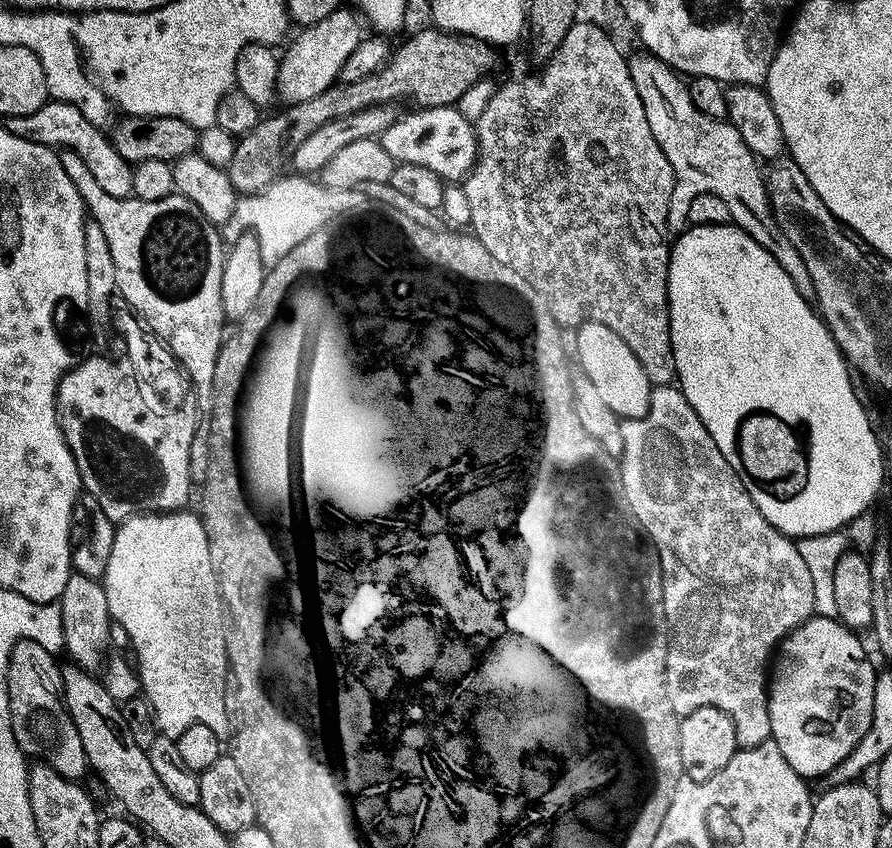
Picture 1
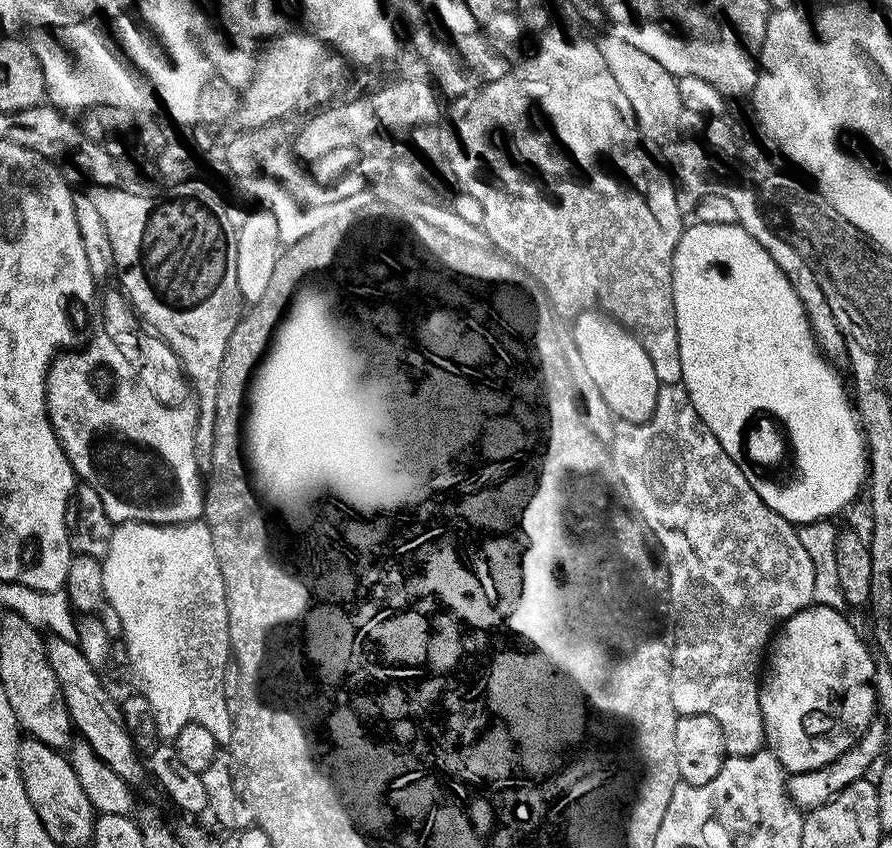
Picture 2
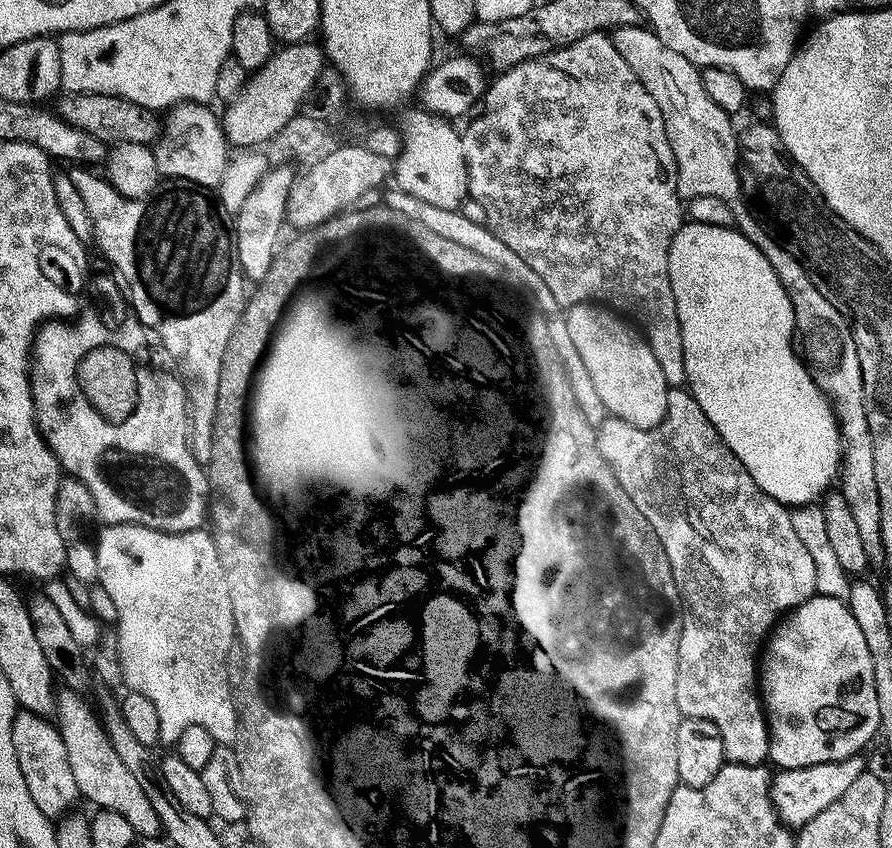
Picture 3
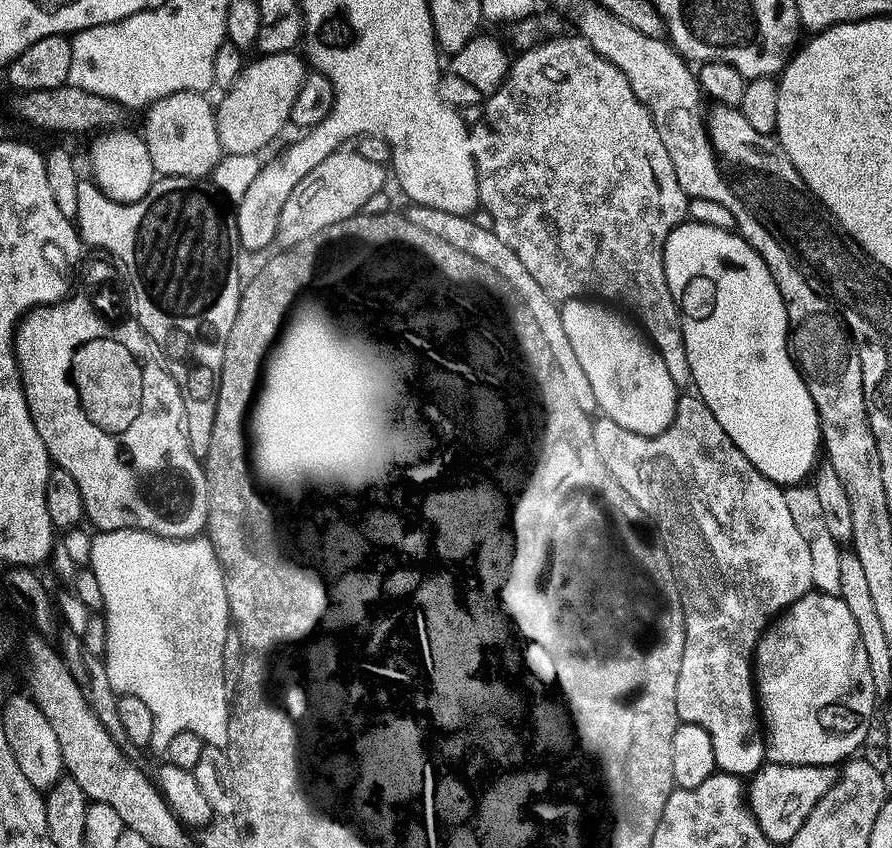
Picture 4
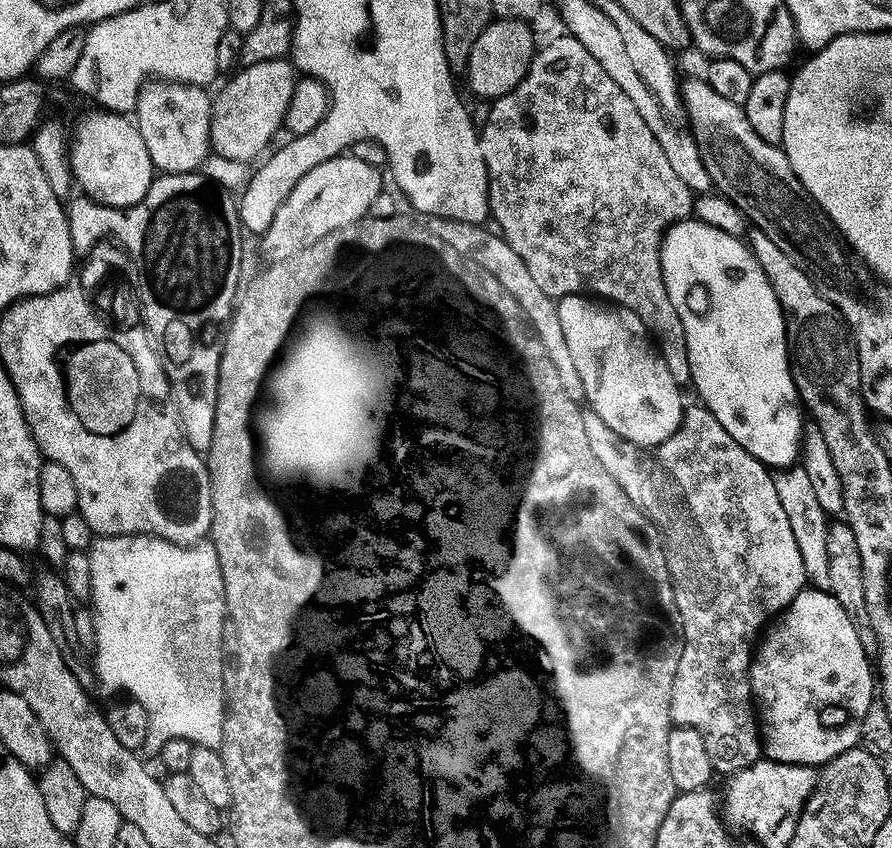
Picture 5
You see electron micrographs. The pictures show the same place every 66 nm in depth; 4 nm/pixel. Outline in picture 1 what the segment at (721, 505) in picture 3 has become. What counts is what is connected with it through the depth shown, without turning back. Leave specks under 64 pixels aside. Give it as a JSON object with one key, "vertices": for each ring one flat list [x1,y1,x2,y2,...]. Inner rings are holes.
{"vertices":[[656,386,652,389,650,406,648,413,642,418,624,420,621,426,623,449,618,459,620,470,620,486,622,489,622,499,630,513,631,519,652,539,651,547,658,553,658,563,660,565,660,575,664,577,663,603,666,605,666,616,673,620,672,628,670,624,670,643,668,653,664,659,664,693,668,695,670,706,674,714,678,717,694,714,694,710,703,708,717,708,722,710,734,722,736,727,736,742,740,748,753,748,762,742,766,742,772,735,770,730,770,718,768,717,768,689,766,685,770,680,770,661,777,651,778,645,788,633,804,623,805,619,815,613,814,606,814,582,810,582,810,570,806,567,806,562,802,559,802,554,798,554,796,540,787,536,785,532,779,532,754,506,746,486,738,478,734,466,726,462,722,450,710,438,710,430,698,418,694,406,685,398,684,393,676,386]]}

